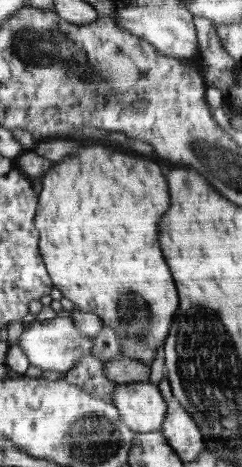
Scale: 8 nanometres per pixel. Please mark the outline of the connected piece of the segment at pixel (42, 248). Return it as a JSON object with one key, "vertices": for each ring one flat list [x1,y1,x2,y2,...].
{"vertices":[[98,141,95,142,80,142,80,152,77,155,71,156,69,159,59,160,54,162,50,170,45,173,43,180,43,190,39,192,39,206,37,206,37,216,35,216,35,227,39,231,39,251,47,272,51,276,51,280,55,280,55,288,63,294,65,298,69,298,73,302,75,308,79,308,81,312,93,313,101,318,103,327,115,330,115,334,119,337,120,356,127,356,133,360,141,360,143,364,150,366,155,358,159,348,167,340,170,334,171,324,173,324,173,312,179,310,179,296,177,296,177,288,173,282,173,276,169,272,169,266,163,258,163,252,157,244,159,238,159,222,163,218,163,214,170,210,171,196,170,190,167,190,167,182,165,176,161,172,161,168,149,159,135,158,129,154,123,154,123,151,117,152,113,148,105,148]]}

